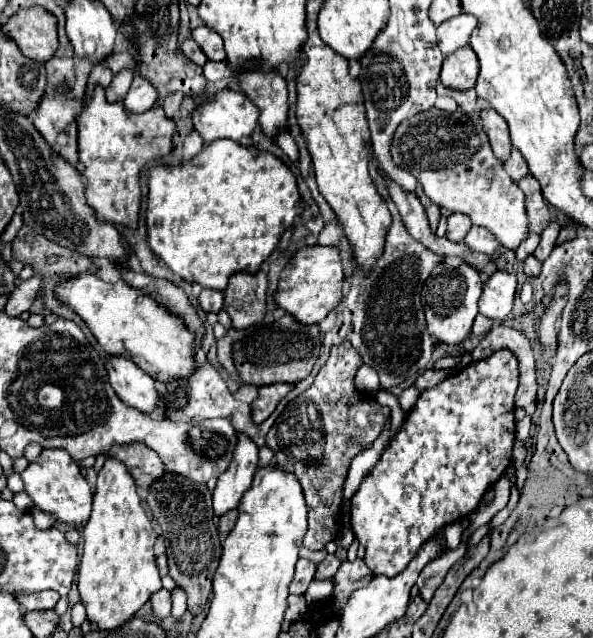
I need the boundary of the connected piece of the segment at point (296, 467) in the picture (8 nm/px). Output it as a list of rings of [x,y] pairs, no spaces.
[[[349,341],[333,345],[313,385],[287,403],[267,433],[265,445],[275,453],[275,467],[293,473],[303,487],[309,509],[309,529],[303,545],[311,551],[319,551],[335,539],[343,501],[341,489],[351,459],[379,437],[389,419],[387,407],[379,405],[373,395],[357,391],[355,373],[361,365],[361,355]]]

